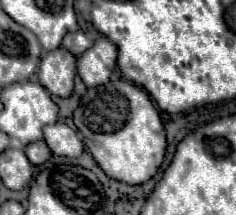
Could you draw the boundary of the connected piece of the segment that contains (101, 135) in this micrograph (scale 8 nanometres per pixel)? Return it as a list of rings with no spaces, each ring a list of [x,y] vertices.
[[[115,79],[105,85],[87,89],[87,93],[83,95],[83,107],[79,103],[79,107],[73,113],[73,123],[83,133],[83,143],[87,147],[87,151],[95,157],[95,161],[101,165],[101,169],[117,181],[131,183],[131,185],[145,183],[149,177],[153,177],[157,173],[157,169],[161,167],[161,163],[165,159],[167,141],[165,141],[165,127],[161,123],[161,117],[159,117],[157,109],[153,107],[149,95],[131,81]]]

